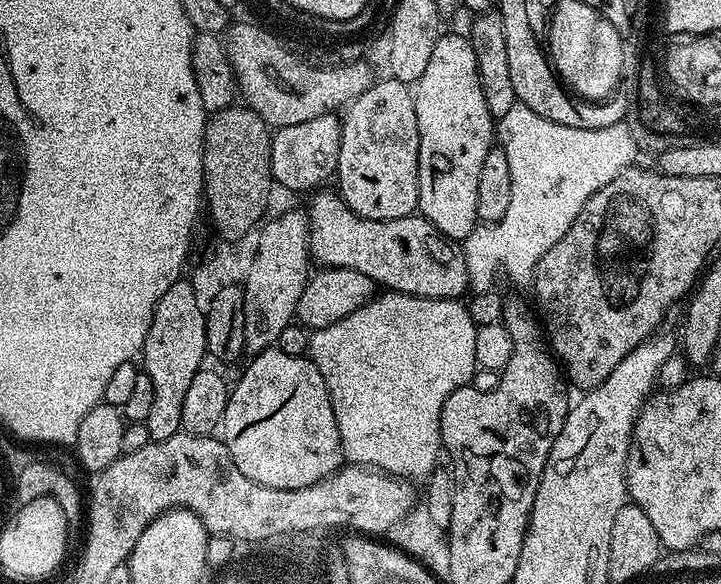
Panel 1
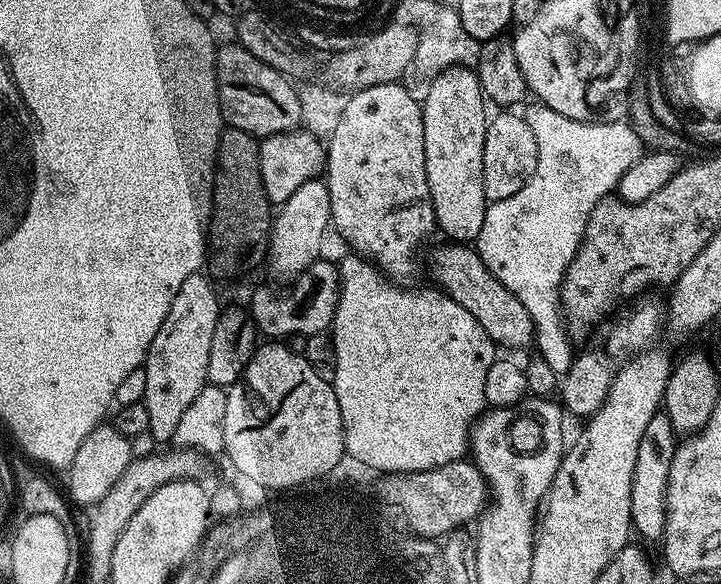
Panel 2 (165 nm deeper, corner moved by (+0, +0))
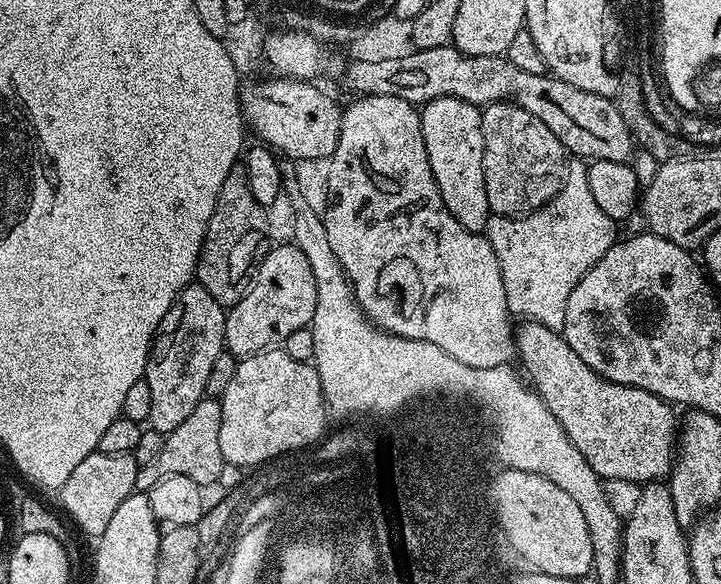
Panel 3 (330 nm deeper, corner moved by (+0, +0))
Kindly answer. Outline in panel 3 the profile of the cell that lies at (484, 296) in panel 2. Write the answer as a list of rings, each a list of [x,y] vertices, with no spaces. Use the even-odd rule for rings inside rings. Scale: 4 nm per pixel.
[[[524,320],[521,325],[514,332],[516,350],[518,360],[524,363],[523,371],[526,376],[528,371],[528,376],[532,379],[531,387],[542,398],[550,414],[558,418],[570,442],[574,442],[574,446],[582,450],[582,458],[590,462],[601,481],[625,480],[628,484],[636,484],[635,486],[663,481],[671,473],[674,453],[678,448],[678,416],[672,413],[673,405],[644,389],[615,384],[599,376],[571,349],[557,329],[539,324],[537,320]]]

